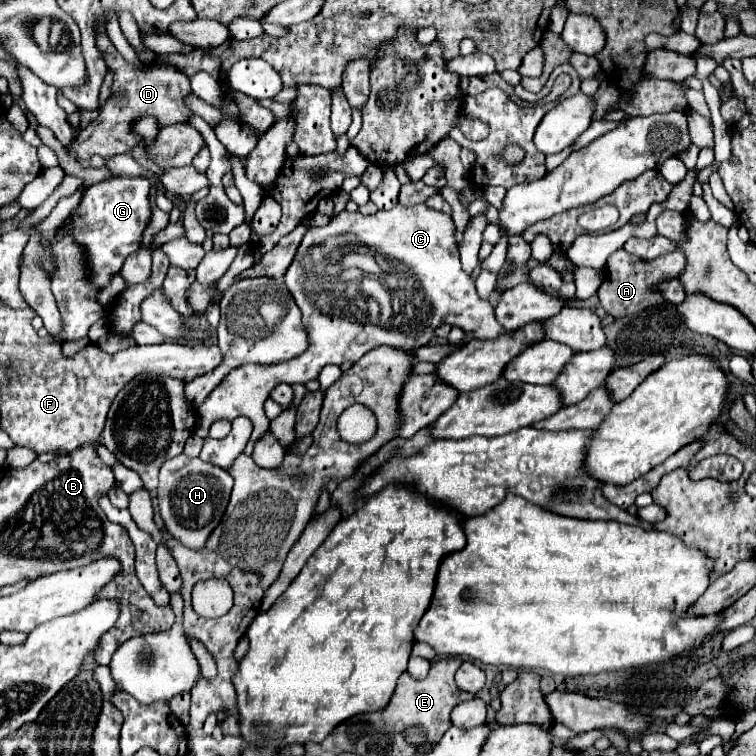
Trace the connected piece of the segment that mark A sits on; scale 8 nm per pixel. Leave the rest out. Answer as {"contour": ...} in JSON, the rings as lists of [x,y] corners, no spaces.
{"contour":[[[616,250],[610,256],[608,266],[604,268],[604,280],[606,282],[602,282],[602,286],[598,290],[600,304],[614,318],[616,316],[626,316],[626,314],[636,314],[636,312],[644,310],[648,306],[662,304],[664,296],[660,294],[658,286],[662,282],[678,278],[684,272],[684,268],[686,268],[686,256],[680,250],[674,250],[672,254],[666,254],[666,256],[658,256],[650,262],[640,260],[632,254],[626,254],[626,250]]]}

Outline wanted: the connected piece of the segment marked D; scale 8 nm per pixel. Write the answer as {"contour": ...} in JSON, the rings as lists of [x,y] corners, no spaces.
{"contour":[[[96,26],[96,46],[100,52],[104,52],[106,66],[108,66],[108,70],[114,72],[114,80],[112,80],[112,88],[110,88],[110,98],[104,102],[98,120],[92,122],[90,126],[86,126],[84,130],[80,130],[80,134],[76,136],[76,142],[72,142],[72,150],[68,150],[76,160],[88,162],[94,154],[98,154],[102,158],[112,158],[116,154],[130,152],[134,146],[140,144],[140,136],[134,134],[134,130],[132,130],[132,126],[140,118],[152,116],[158,126],[190,122],[194,112],[184,102],[186,96],[192,94],[188,76],[184,76],[178,68],[174,68],[170,64],[162,66],[160,62],[156,62],[156,64],[150,62],[150,64],[136,66],[136,64],[124,60],[122,54],[110,42],[104,26]]]}

